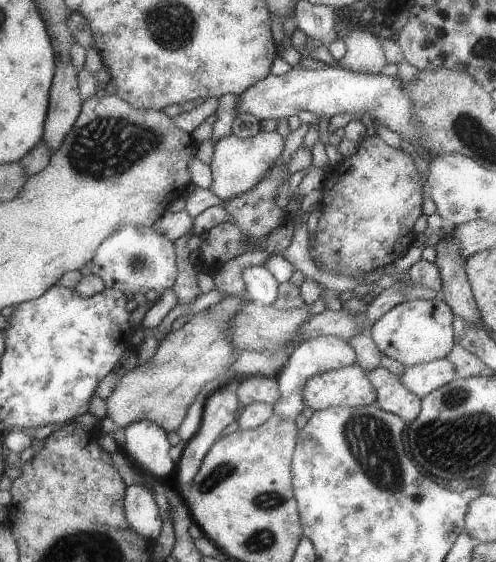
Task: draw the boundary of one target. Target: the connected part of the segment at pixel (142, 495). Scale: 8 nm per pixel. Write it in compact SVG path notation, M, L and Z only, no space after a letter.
M139 483L128 486L126 500L128 526L136 534L155 540L162 528L162 518L150 487Z

